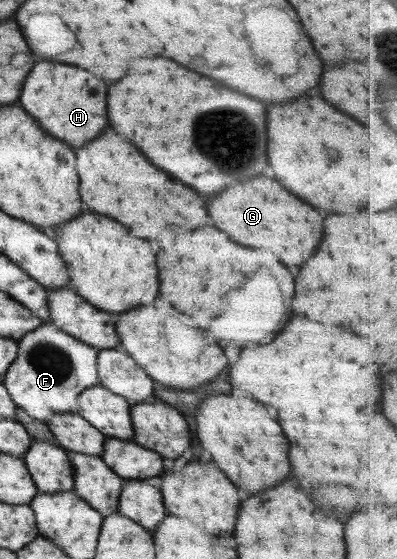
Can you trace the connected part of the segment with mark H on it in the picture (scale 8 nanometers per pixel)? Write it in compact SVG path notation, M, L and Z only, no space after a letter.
M38 62L24 80L20 94L20 106L28 116L32 116L38 126L52 138L68 146L84 146L106 128L106 86L102 80L94 78L90 72L56 64Z

